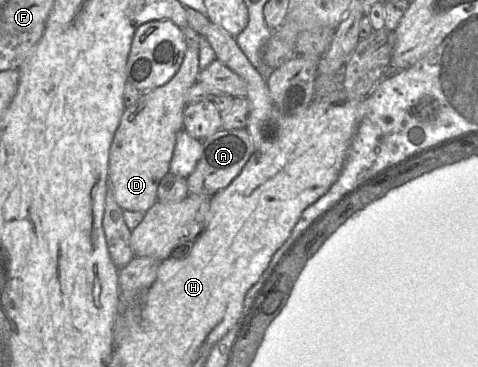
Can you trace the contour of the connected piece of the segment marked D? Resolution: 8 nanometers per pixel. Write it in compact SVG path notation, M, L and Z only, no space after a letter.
M188 46L178 72L167 84L148 92L142 92L139 100L133 106L125 108L110 147L108 178L116 203L123 211L146 213L156 203L158 185L169 173L177 135L184 129L185 94L198 81L199 72L199 48Z

